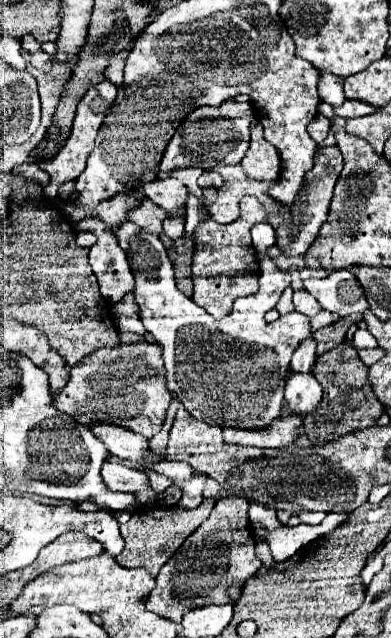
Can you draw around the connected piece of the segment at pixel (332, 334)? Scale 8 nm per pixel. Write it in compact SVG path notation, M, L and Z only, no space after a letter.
M347 316L347 318L341 318L341 322L337 322L335 326L327 326L327 328L315 330L313 338L317 342L317 358L323 356L325 352L337 348L345 340L345 334L347 334L351 324L357 324L357 322L353 320L353 316Z

